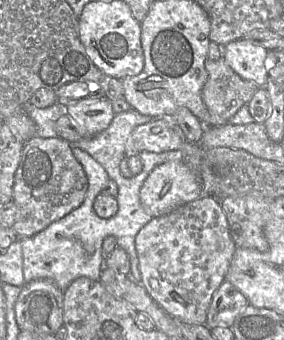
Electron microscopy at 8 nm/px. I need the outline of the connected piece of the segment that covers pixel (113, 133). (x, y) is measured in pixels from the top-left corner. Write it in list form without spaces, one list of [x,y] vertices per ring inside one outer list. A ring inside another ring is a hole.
[[[131,108],[129,111],[115,114],[111,124],[101,133],[90,138],[82,138],[75,142],[70,142],[73,146],[79,147],[89,153],[97,162],[99,162],[106,170],[109,178],[113,181],[119,181],[119,178],[124,177],[120,171],[121,161],[127,157],[136,154],[135,150],[131,150],[131,135],[135,128],[139,125],[148,123],[154,120],[155,117],[141,114]]]

